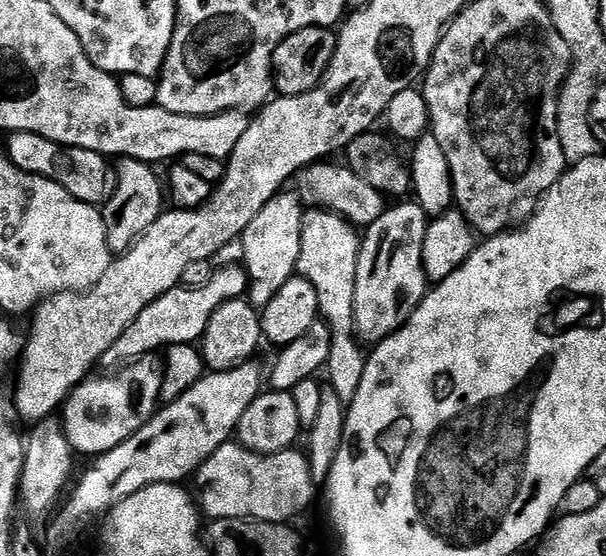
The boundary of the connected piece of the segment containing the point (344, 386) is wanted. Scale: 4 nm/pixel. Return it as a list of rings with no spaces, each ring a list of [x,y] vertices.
[[[310,210],[302,217],[300,230],[300,254],[297,275],[316,288],[318,311],[321,319],[330,327],[330,359],[328,373],[332,392],[344,402],[356,398],[360,378],[368,359],[363,345],[354,335],[354,299],[356,298],[356,266],[360,258],[362,241],[355,225],[334,212]]]

